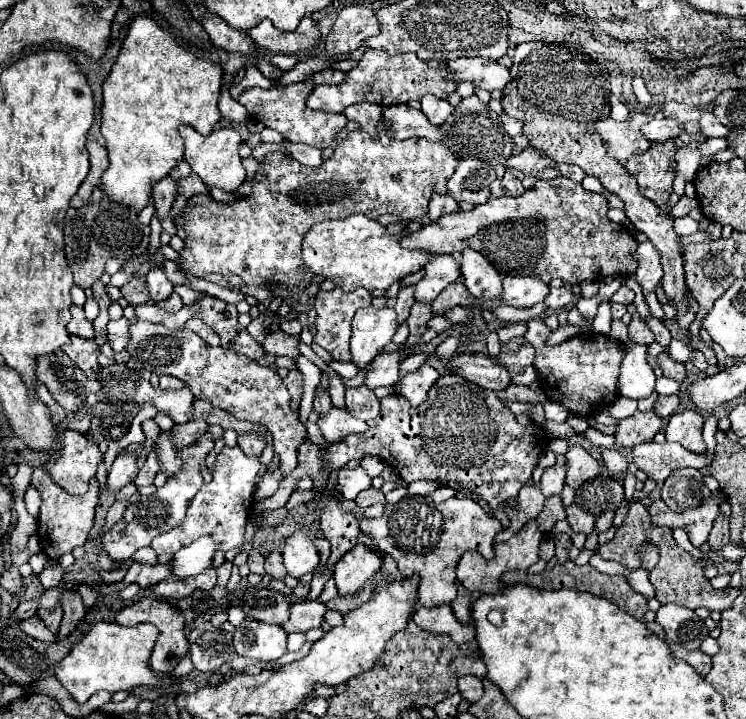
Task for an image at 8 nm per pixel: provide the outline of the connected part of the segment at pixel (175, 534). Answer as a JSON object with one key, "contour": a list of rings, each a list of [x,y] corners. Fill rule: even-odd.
{"contour":[[[224,447],[220,451],[220,455],[216,457],[216,465],[212,469],[212,481],[206,483],[198,493],[196,497],[192,499],[192,503],[188,505],[188,511],[186,511],[186,517],[184,521],[176,527],[176,529],[170,529],[168,533],[162,533],[160,537],[156,537],[152,541],[152,549],[158,553],[158,555],[174,555],[178,549],[194,543],[198,537],[202,535],[210,535],[214,541],[216,541],[216,549],[220,551],[230,551],[230,549],[236,549],[242,545],[244,541],[244,529],[246,529],[246,523],[248,523],[248,511],[252,509],[252,493],[254,493],[254,487],[256,487],[256,477],[264,475],[266,473],[266,467],[260,465],[258,457],[248,457],[244,455],[244,451],[240,447]]]}

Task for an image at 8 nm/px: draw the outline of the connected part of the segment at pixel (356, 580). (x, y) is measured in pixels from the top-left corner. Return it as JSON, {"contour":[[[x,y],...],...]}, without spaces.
{"contour":[[[360,541],[336,563],[334,581],[342,597],[354,597],[382,565],[382,555]]]}

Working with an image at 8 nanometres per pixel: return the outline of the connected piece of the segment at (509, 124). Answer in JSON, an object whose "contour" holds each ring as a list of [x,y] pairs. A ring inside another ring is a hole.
{"contour":[[[502,115],[502,123],[504,123],[504,129],[508,131],[510,137],[522,133],[522,121],[518,121],[514,117],[508,117],[508,115]]]}

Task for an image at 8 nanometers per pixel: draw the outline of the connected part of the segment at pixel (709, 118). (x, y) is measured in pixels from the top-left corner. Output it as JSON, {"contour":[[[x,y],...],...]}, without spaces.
{"contour":[[[702,113],[700,121],[698,121],[698,127],[700,127],[700,135],[702,137],[724,137],[728,135],[728,129],[724,129],[724,125],[720,125],[716,121],[716,115],[714,113]]]}

